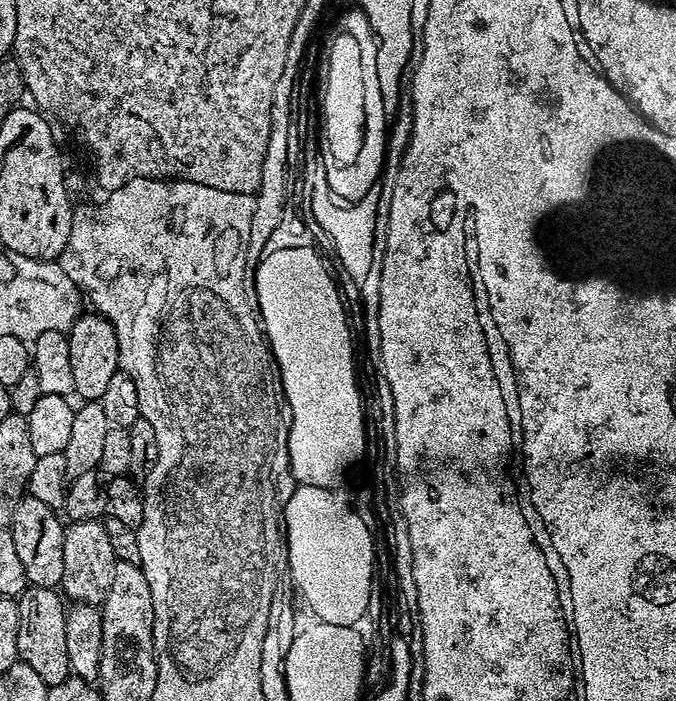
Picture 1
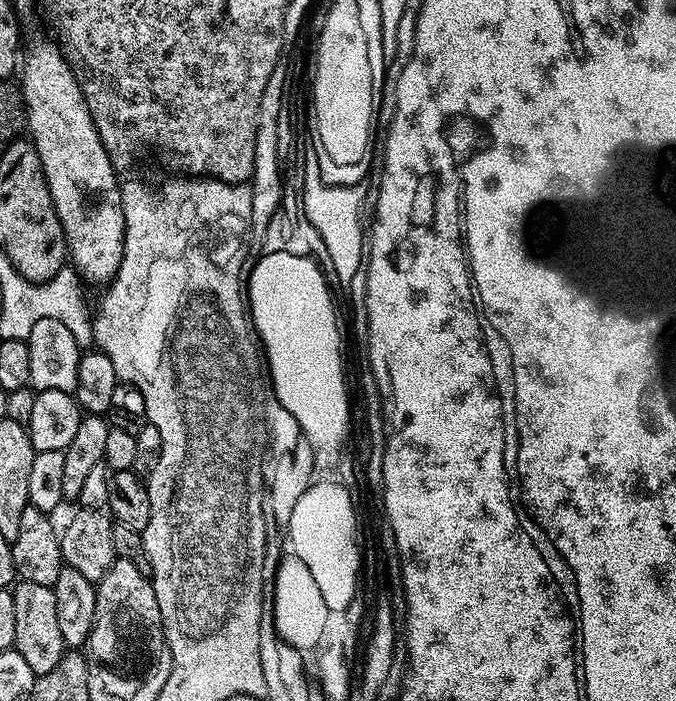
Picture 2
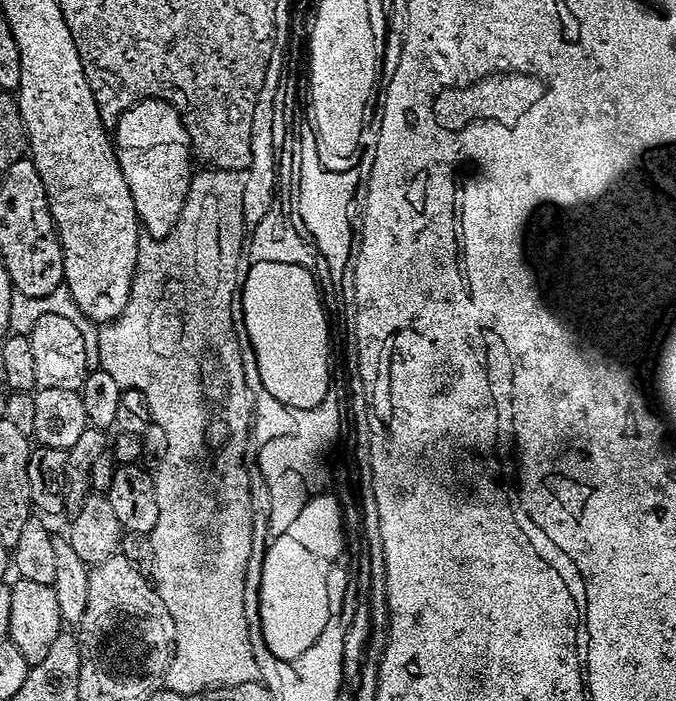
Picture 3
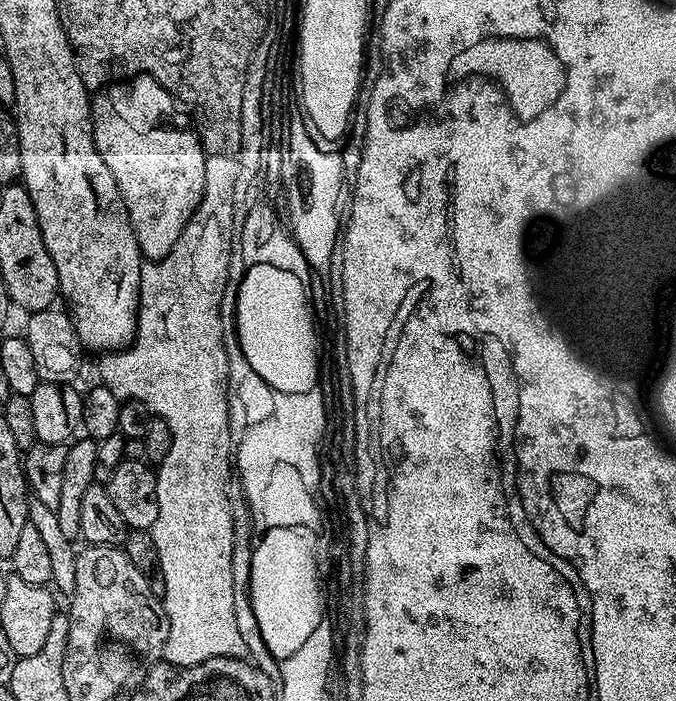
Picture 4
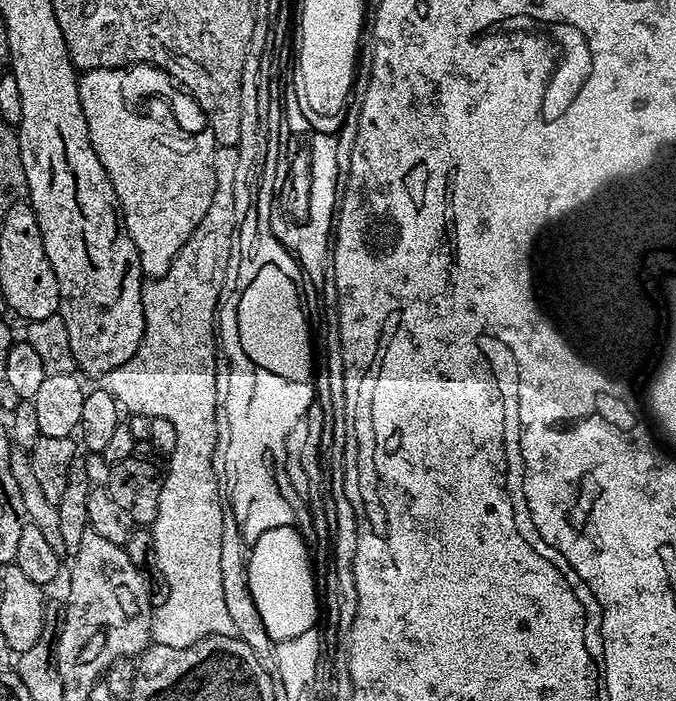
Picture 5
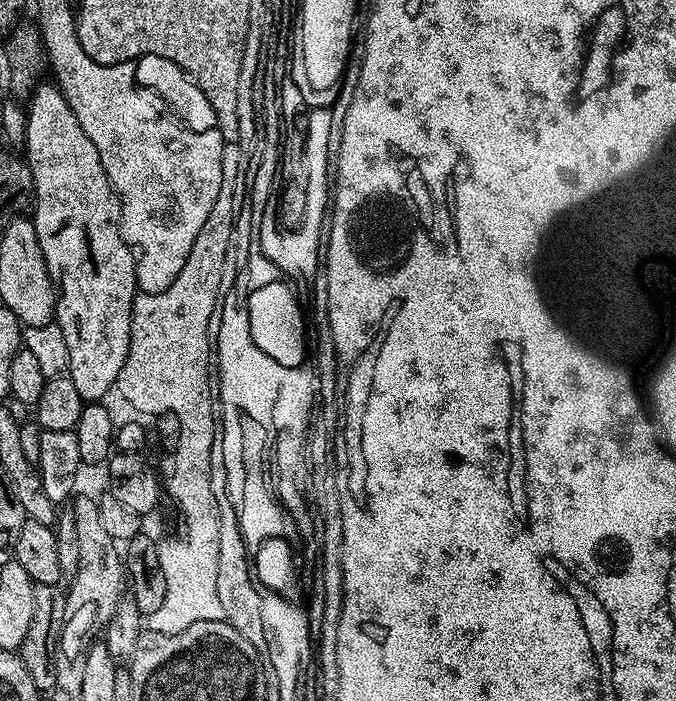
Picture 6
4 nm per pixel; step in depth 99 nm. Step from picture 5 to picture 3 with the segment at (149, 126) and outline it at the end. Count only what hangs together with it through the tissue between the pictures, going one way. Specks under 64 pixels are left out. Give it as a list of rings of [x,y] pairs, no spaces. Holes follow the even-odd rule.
[[[176,144],[176,148],[124,148],[124,152],[116,152],[116,157],[126,178],[126,186],[130,186],[130,198],[134,202],[136,219],[140,221],[143,231],[152,238],[168,236],[182,214],[188,190],[192,186],[194,153],[191,147],[180,148],[180,144]]]

